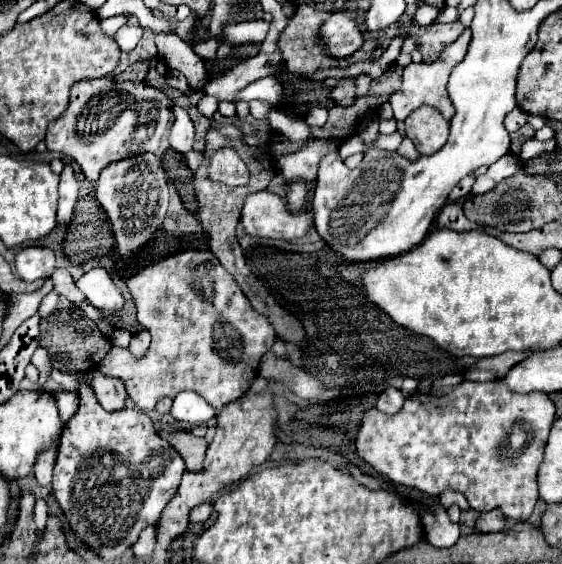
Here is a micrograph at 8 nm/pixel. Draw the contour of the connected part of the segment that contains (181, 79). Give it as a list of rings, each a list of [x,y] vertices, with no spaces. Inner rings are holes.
[[[170,69],[168,71],[168,75],[166,75],[166,81],[168,81],[168,85],[170,87],[174,87],[174,89],[178,89],[178,91],[182,91],[184,95],[192,95],[192,87],[188,85],[188,81],[186,81],[186,77],[180,73],[180,71],[176,71],[176,69]]]

